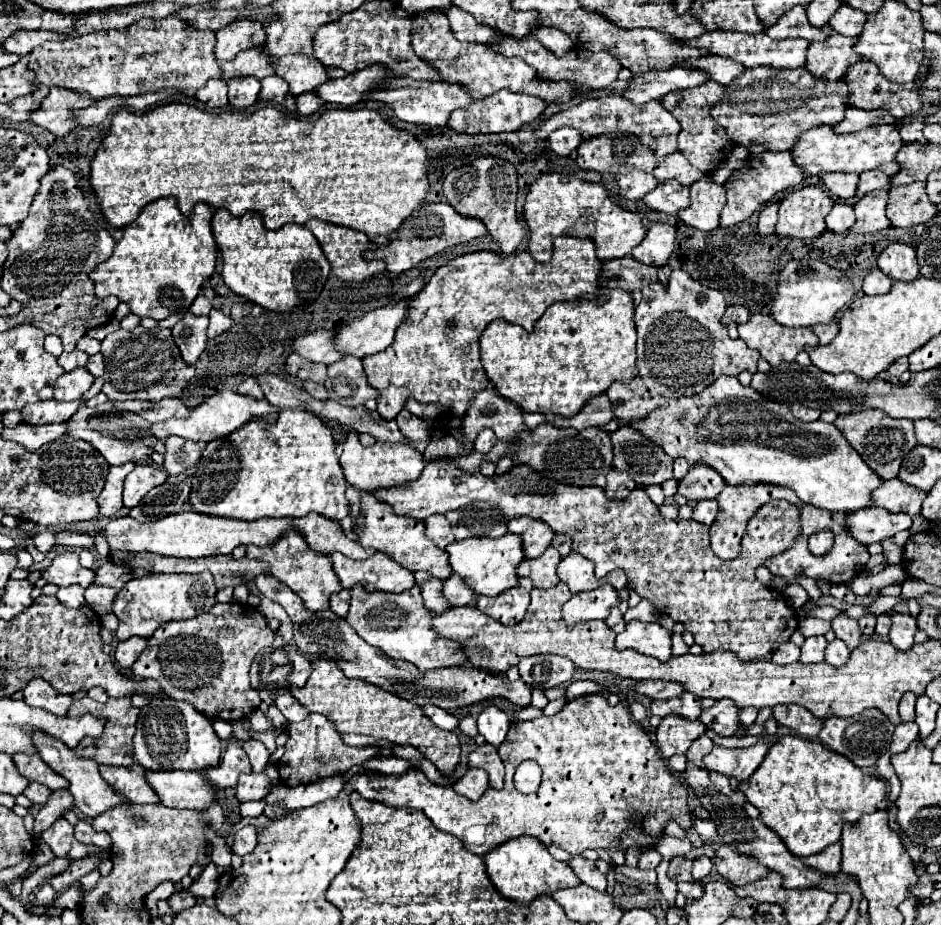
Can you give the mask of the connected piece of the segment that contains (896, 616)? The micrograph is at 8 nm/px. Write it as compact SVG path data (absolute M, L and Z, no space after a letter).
M890 611L890 619L892 619L892 625L890 625L890 643L896 647L896 649L910 649L914 645L914 633L918 629L916 625L916 619L908 613L896 613L896 611Z

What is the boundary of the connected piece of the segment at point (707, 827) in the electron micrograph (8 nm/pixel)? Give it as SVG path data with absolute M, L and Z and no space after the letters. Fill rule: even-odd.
M695 817L694 824L696 824L695 830L701 834L701 836L704 836L708 840L717 838L716 824L711 819L704 821Z

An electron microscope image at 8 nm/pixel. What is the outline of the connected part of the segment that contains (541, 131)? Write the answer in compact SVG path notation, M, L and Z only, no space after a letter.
M600 95L592 99L584 99L582 103L568 107L552 117L548 117L536 131L538 139L546 139L552 131L560 127L574 127L580 131L584 139L608 135L608 133L632 133L640 137L640 143L656 153L656 157L668 157L668 153L678 151L678 133L680 123L660 105L660 101L648 101L644 105L634 105L620 95Z

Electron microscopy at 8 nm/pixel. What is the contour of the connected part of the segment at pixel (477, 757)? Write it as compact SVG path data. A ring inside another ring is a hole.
M482 745L476 751L472 751L468 755L468 765L464 765L462 769L470 769L470 767L480 767L486 769L490 775L490 787L494 789L502 789L504 785L504 765L502 759L498 755L498 751L492 745Z

